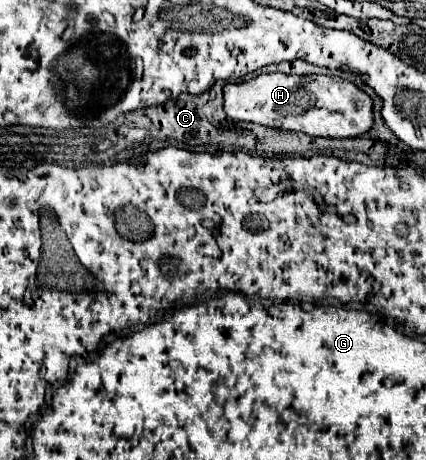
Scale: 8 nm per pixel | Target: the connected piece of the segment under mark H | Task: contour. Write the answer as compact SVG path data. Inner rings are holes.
M261 73L249 81L227 83L223 87L223 109L233 121L249 121L265 127L299 131L313 137L355 137L373 125L373 101L353 83L329 75L287 75L287 73Z

